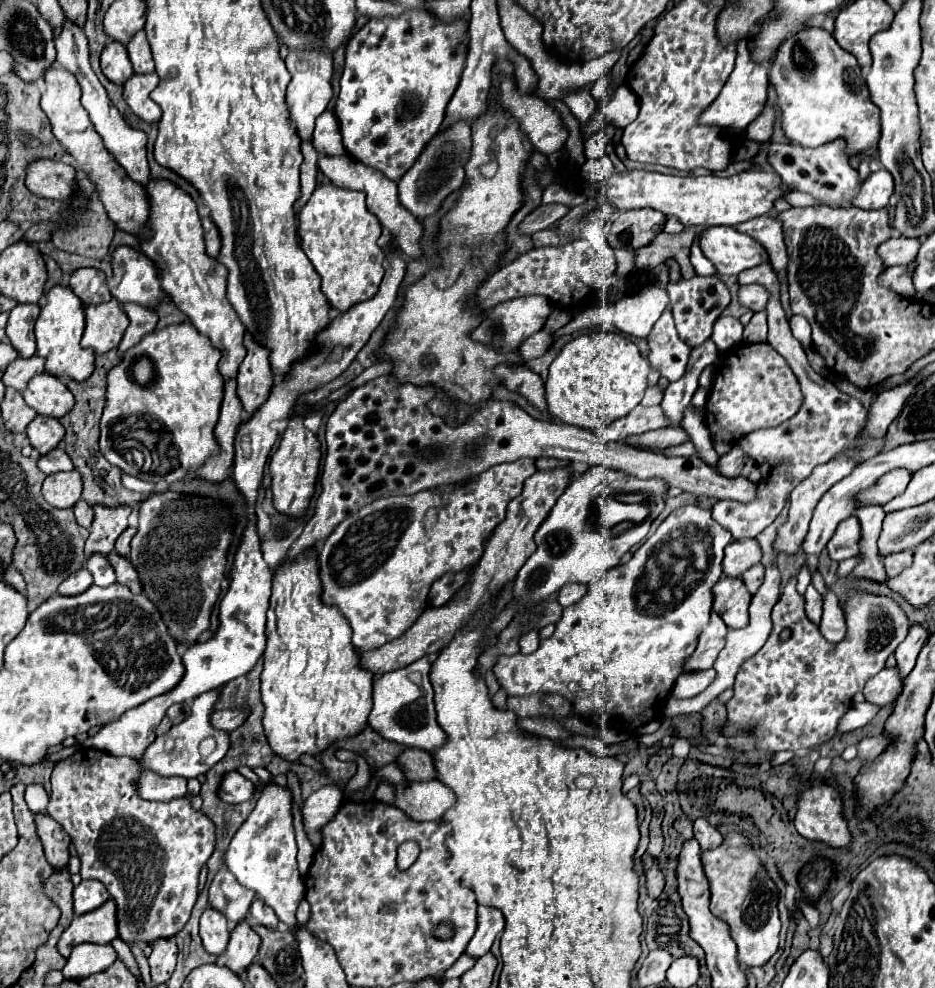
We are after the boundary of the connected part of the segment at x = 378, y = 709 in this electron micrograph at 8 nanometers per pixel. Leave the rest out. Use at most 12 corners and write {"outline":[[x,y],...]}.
{"outline":[[427,657],[373,679],[371,727],[433,751],[445,743]]}

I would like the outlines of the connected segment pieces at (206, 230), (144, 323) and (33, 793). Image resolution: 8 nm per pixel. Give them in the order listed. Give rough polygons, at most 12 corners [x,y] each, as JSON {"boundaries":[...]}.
{"boundaries":[[[209,217],[203,221],[205,249],[209,257],[217,257],[221,239]],[[123,303],[129,327],[119,353],[139,343],[157,325],[157,313],[137,303]],[[27,785],[25,801],[33,815],[47,815],[49,793]]]}

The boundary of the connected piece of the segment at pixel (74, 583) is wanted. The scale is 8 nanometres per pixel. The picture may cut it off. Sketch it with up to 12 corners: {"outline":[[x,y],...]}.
{"outline":[[83,567],[61,583],[59,593],[79,595],[93,583],[91,573]]}

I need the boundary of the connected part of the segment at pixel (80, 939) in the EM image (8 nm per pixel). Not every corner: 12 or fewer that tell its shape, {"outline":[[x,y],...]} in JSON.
{"outline":[[115,903],[75,917],[57,943],[67,959],[73,945],[107,945],[117,937]]}

